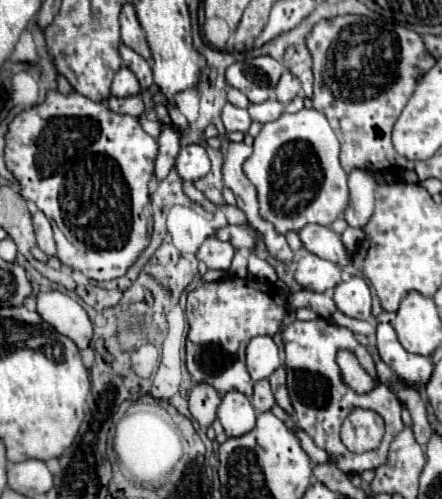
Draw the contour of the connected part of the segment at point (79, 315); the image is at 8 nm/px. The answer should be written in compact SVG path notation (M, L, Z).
M47 291L37 295L37 313L55 327L61 335L75 341L79 349L87 349L93 339L93 325L85 309L61 291Z

